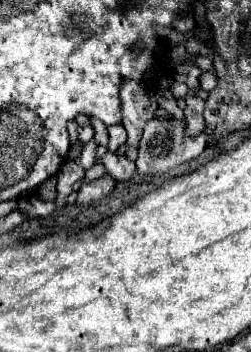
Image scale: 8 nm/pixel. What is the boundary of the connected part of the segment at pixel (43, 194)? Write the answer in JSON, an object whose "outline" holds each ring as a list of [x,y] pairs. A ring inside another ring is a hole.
{"outline":[[[54,176],[45,181],[38,188],[38,196],[43,201],[53,201],[57,196],[56,191],[57,178]]]}

